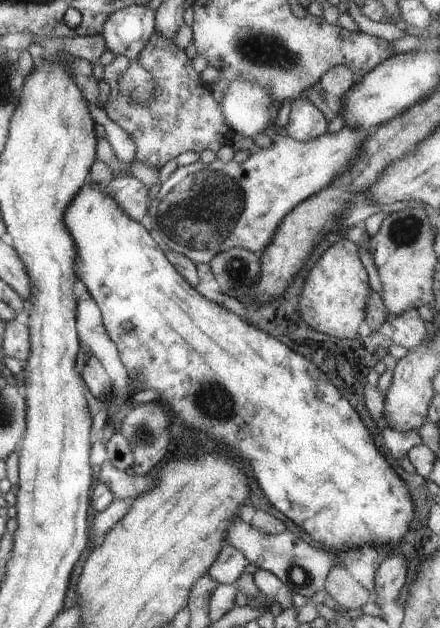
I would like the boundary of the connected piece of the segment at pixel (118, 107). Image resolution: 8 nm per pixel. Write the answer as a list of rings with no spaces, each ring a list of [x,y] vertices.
[[[156,30],[136,60],[154,77],[157,88],[155,99],[146,107],[141,107],[120,94],[118,78],[128,70],[131,59],[116,55],[116,59],[104,67],[104,80],[111,86],[111,91],[102,108],[110,120],[131,136],[138,160],[159,170],[187,150],[201,153],[209,148],[217,153],[222,146],[233,144],[235,130],[228,126],[220,104],[212,98],[208,84],[202,84],[200,74],[192,68],[183,48]]]

